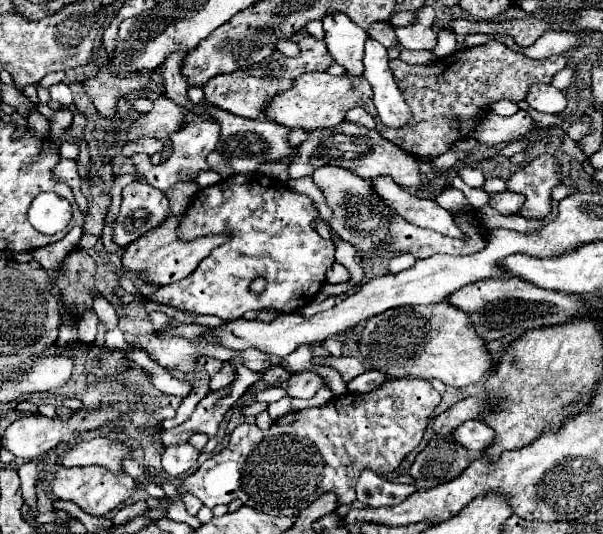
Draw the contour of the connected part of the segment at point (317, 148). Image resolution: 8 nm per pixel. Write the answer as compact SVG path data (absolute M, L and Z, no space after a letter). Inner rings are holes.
M343 120L341 124L333 128L311 130L309 138L299 144L297 158L288 166L288 175L291 178L311 176L313 170L319 166L339 166L339 168L355 172L357 176L365 180L377 178L377 176L391 176L397 184L405 188L421 188L421 174L419 174L417 158L409 156L405 150L385 140L377 130L367 130L347 120ZM299 156L303 156L303 160L299 160Z

